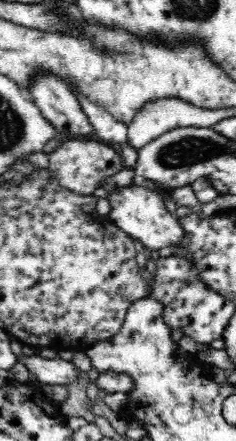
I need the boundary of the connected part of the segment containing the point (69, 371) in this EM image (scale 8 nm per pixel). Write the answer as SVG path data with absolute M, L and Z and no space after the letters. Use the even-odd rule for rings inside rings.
M25 354L17 357L16 362L23 363L30 375L38 381L50 385L68 385L78 379L77 367L71 362L69 356L62 355L59 358L49 359L36 354Z

